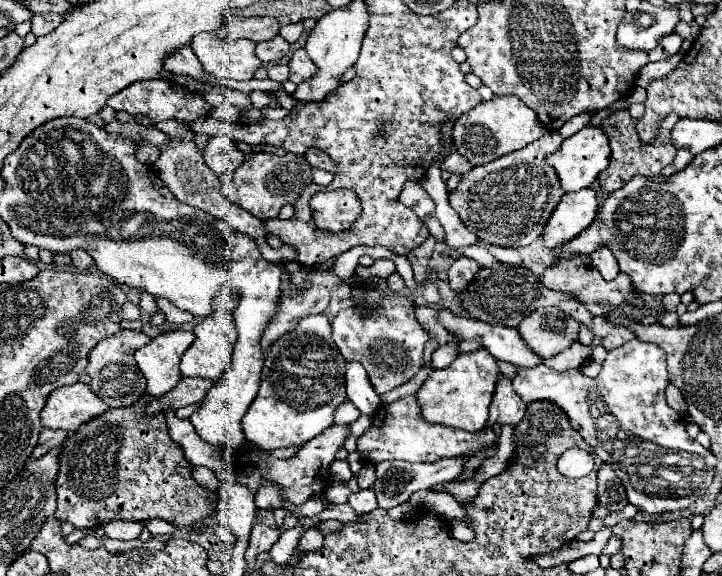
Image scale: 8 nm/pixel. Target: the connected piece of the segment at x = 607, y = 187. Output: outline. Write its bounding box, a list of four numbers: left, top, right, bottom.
[600,109,680,193]

